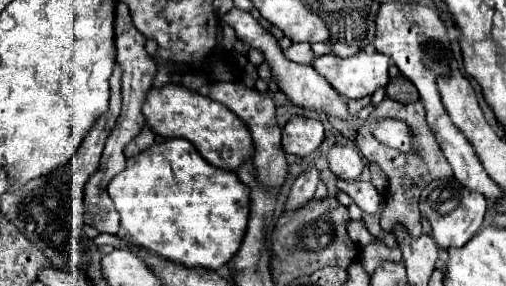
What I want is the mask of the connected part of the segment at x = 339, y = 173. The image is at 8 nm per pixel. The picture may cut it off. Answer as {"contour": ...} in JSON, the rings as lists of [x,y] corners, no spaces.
{"contour":[[[333,145],[327,151],[329,169],[339,179],[357,179],[361,175],[361,157],[359,151],[349,145]]]}

